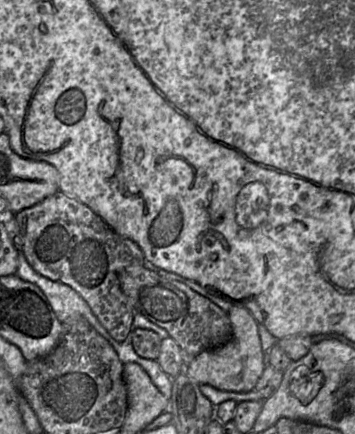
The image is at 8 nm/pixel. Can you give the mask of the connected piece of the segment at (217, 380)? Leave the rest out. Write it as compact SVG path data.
M209 297L227 311L232 327L232 337L224 345L199 353L188 365L185 375L199 384L209 384L223 391L249 392L267 366L266 353L261 347L258 322L245 308L234 306L216 297Z

